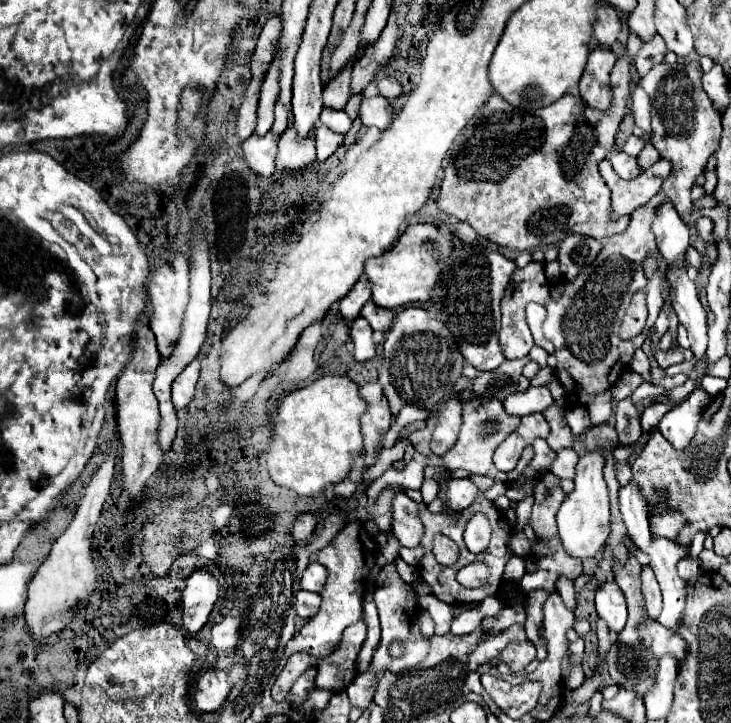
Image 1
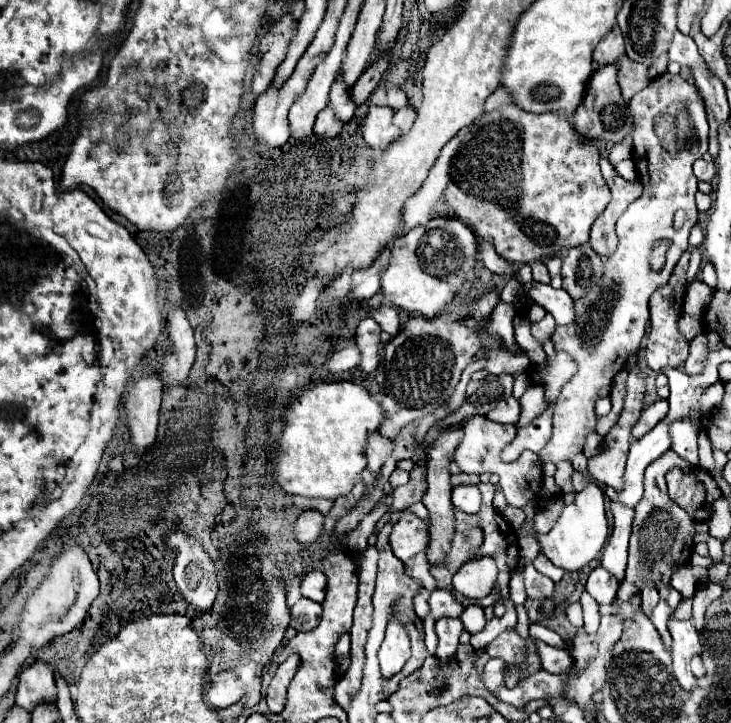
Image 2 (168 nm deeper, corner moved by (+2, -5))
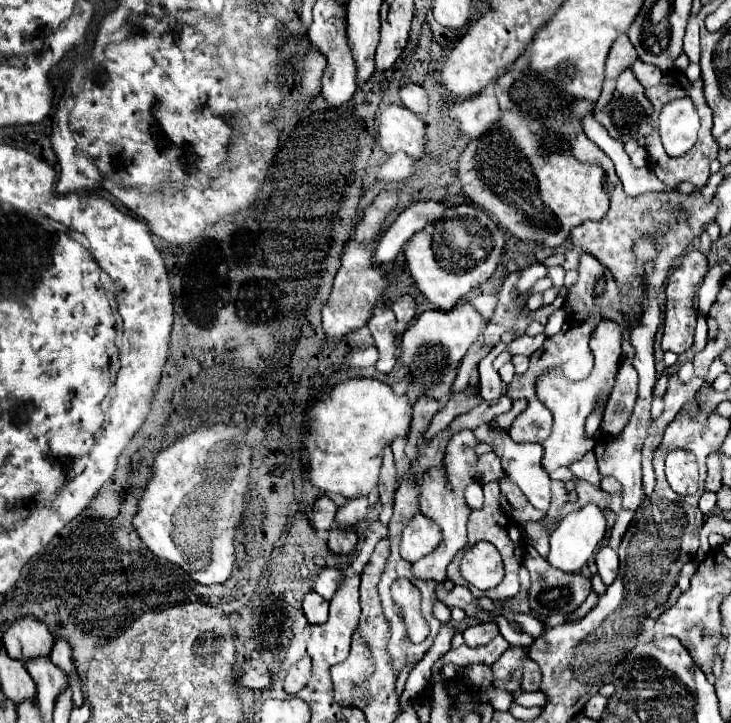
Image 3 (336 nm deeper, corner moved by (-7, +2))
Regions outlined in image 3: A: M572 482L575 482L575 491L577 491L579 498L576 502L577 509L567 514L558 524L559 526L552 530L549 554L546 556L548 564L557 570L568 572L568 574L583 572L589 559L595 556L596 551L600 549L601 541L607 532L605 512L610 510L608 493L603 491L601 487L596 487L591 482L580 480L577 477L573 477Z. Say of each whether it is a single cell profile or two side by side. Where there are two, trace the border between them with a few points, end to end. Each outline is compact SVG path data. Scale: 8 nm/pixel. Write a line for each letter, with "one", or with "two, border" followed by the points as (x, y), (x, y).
A: two, border (577, 508), (586, 503), (596, 503), (605, 511)

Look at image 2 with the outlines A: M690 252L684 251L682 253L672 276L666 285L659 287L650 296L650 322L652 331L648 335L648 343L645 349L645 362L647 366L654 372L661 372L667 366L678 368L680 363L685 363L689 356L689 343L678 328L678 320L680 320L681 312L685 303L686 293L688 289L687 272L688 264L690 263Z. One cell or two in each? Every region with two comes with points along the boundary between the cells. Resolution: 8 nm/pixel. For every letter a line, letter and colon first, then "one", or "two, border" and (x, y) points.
A: one

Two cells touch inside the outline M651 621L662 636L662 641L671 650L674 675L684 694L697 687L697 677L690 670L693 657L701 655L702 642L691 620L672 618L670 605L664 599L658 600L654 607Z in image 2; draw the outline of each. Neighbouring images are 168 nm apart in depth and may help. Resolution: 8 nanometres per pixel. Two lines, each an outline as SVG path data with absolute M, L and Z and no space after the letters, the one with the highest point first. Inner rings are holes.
M664 599L658 600L658 604L653 609L651 621L654 627L656 627L656 630L658 630L658 633L660 633L660 636L662 636L662 641L668 650L671 650L672 645L672 636L670 636L667 626L668 620L671 617L672 612L668 602Z
M672 617L667 623L672 636L671 663L674 675L684 694L692 692L697 687L697 677L690 670L693 657L701 655L702 642L691 620L677 620Z

